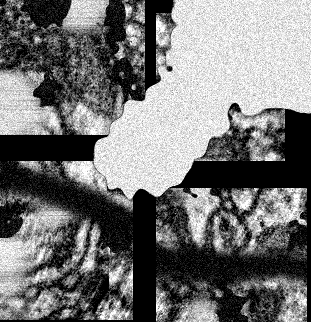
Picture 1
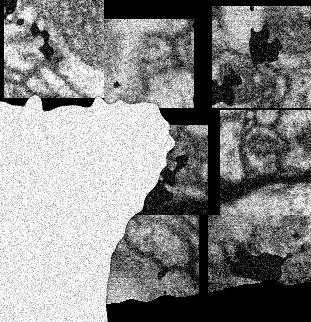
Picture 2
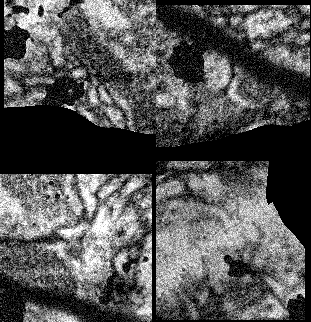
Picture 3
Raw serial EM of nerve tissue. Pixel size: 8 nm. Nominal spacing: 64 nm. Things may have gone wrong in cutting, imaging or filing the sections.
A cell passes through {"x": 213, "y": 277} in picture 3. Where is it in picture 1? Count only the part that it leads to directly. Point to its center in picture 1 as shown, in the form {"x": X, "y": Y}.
{"x": 243, "y": 201}

